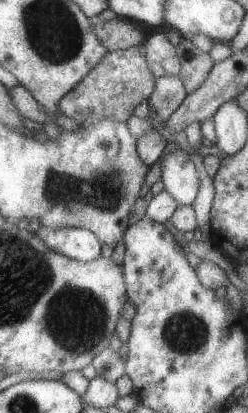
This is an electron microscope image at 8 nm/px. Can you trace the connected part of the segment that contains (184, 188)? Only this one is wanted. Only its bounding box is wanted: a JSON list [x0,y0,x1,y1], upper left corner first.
[160,148,200,205]

